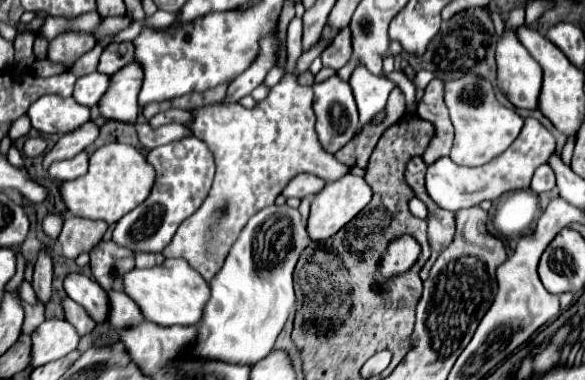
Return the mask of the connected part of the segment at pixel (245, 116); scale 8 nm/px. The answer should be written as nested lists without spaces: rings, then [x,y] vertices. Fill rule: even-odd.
[[[285,74],[283,80],[271,88],[269,96],[261,102],[257,102],[253,108],[243,108],[241,104],[215,104],[215,106],[201,106],[191,110],[193,120],[185,126],[203,140],[209,150],[215,156],[217,172],[213,186],[203,200],[201,208],[193,212],[177,230],[173,240],[165,246],[163,256],[165,258],[183,258],[189,262],[193,270],[197,270],[205,282],[211,282],[211,278],[221,270],[221,264],[225,262],[225,256],[229,254],[229,248],[235,244],[241,228],[245,228],[247,220],[257,214],[261,208],[271,206],[277,196],[283,192],[285,184],[289,184],[291,178],[295,178],[301,172],[313,174],[323,178],[325,182],[335,182],[341,176],[349,172],[345,164],[341,164],[333,154],[327,154],[315,136],[315,112],[313,112],[313,90],[311,86],[297,84],[295,74]]]

